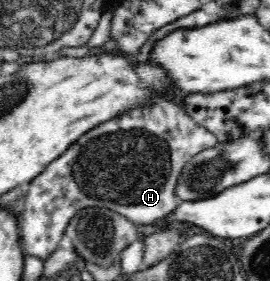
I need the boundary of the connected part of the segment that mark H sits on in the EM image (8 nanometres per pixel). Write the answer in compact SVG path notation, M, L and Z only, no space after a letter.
M159 97L149 108L137 108L89 130L41 174L27 184L19 214L23 253L45 262L59 247L69 221L87 207L112 210L137 224L151 224L173 212L184 200L176 195L183 168L201 151L213 148L217 138L191 119L172 99Z

